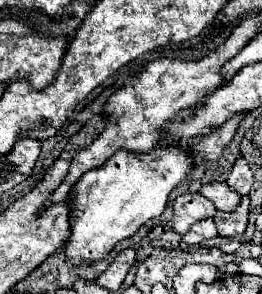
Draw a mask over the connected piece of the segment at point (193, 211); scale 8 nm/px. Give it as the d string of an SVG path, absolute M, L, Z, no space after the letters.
M199 192L183 194L173 202L173 230L177 234L185 234L195 222L213 218L217 208Z

